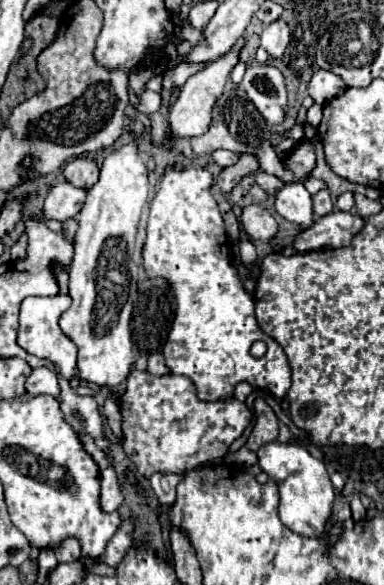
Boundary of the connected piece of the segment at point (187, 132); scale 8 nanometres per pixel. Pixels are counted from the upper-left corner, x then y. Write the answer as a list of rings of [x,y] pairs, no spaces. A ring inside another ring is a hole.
[[[240,44],[234,46],[226,56],[210,62],[202,72],[190,76],[188,82],[180,88],[180,96],[178,96],[176,104],[172,106],[172,110],[170,110],[170,134],[168,134],[170,140],[194,138],[194,136],[200,136],[208,130],[210,120],[212,120],[212,106],[218,100],[218,96],[222,94],[230,70],[238,62],[238,52],[240,52]]]

